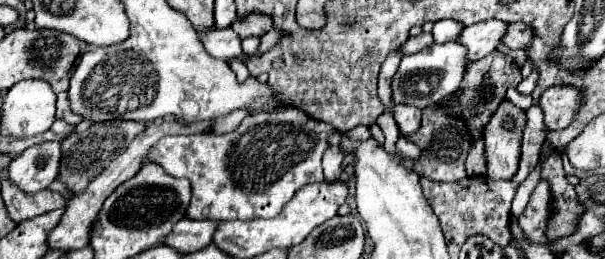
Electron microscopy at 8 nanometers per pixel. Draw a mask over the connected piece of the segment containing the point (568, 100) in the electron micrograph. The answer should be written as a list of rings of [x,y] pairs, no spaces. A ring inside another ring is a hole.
[[[552,86],[540,98],[540,108],[544,110],[544,122],[548,130],[568,128],[580,110],[582,90],[576,86]]]

